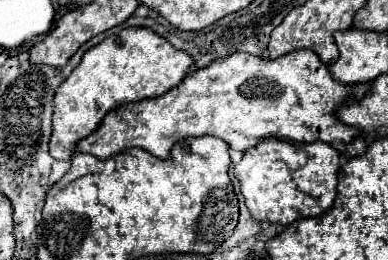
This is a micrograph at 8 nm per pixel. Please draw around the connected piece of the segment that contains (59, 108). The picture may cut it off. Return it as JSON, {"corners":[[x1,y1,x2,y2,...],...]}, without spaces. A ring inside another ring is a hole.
{"corners":[[125,28,117,36,105,38,101,44,83,54,81,64,55,92,53,134,49,152,55,160,71,160,77,142,87,138,113,108,165,94,175,88,193,66,193,58,171,46,151,28]]}

